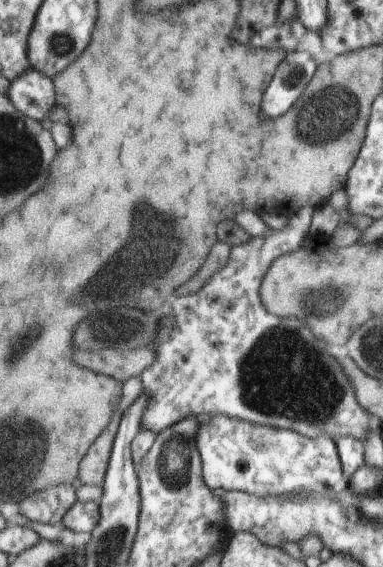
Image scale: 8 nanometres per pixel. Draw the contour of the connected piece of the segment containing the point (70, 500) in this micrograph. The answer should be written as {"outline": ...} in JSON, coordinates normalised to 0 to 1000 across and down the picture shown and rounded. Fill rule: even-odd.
{"outline":[[[162,852],[131,862],[102,864],[52,885],[52,907],[89,922],[125,922],[141,926],[170,942],[185,940],[170,914],[183,898],[206,884],[204,864],[188,854]]]}

